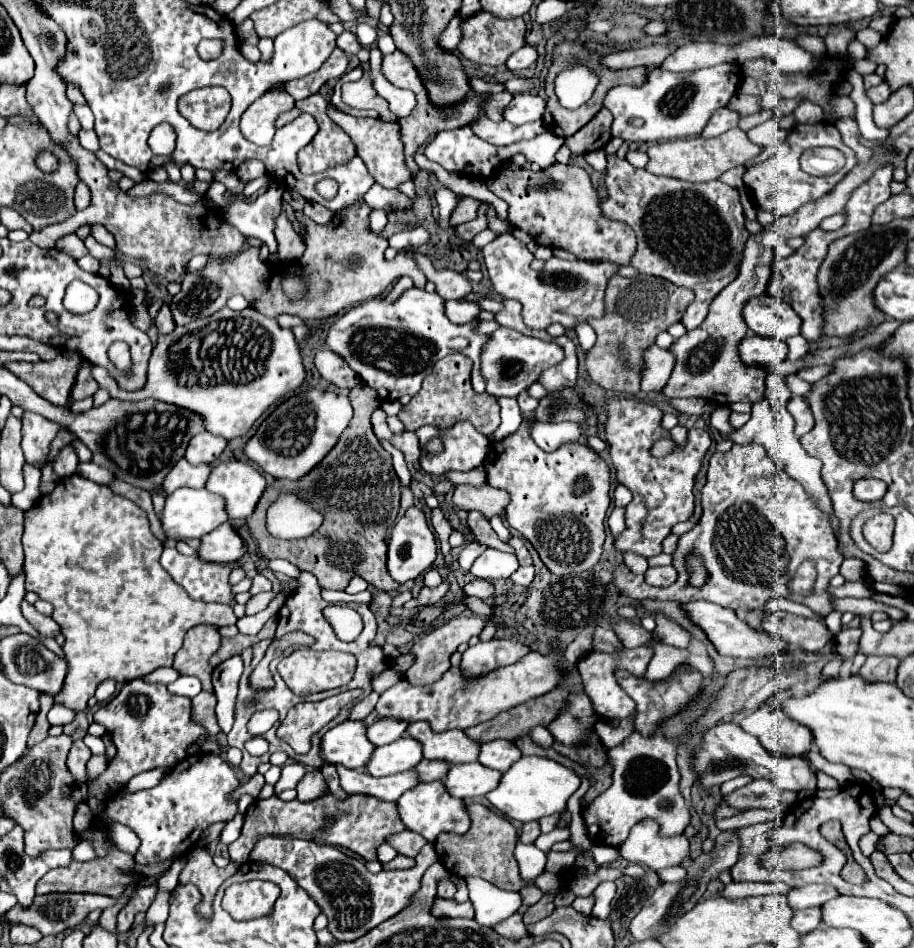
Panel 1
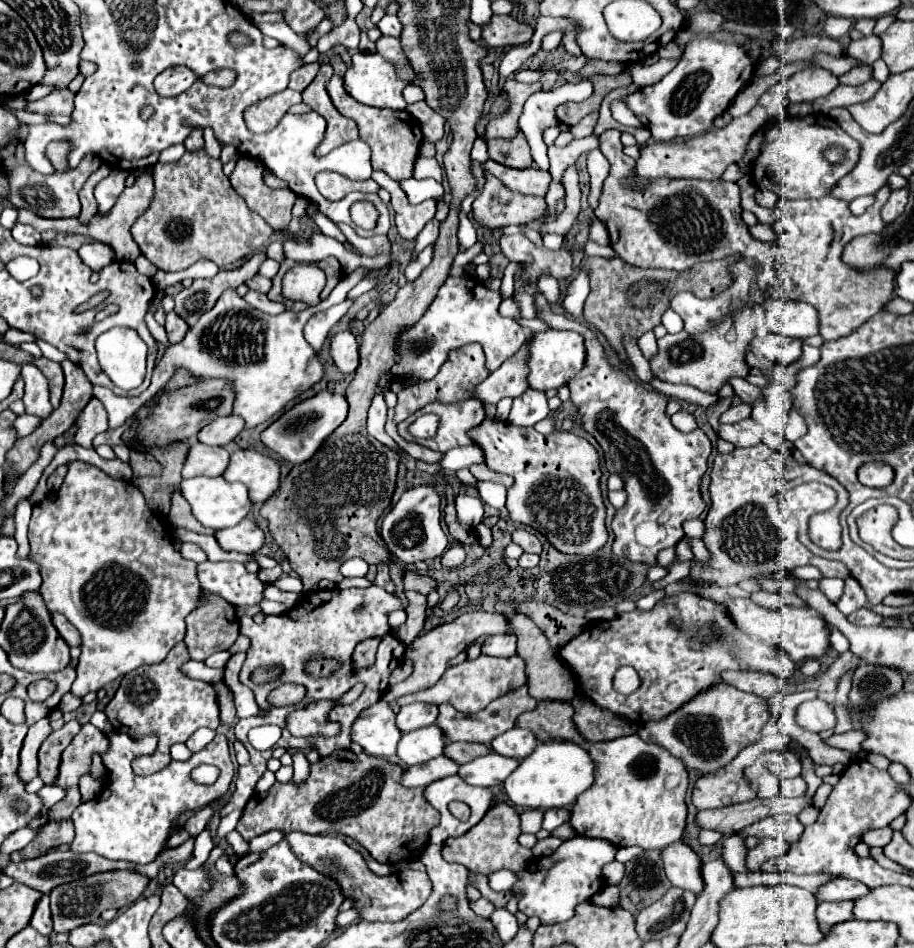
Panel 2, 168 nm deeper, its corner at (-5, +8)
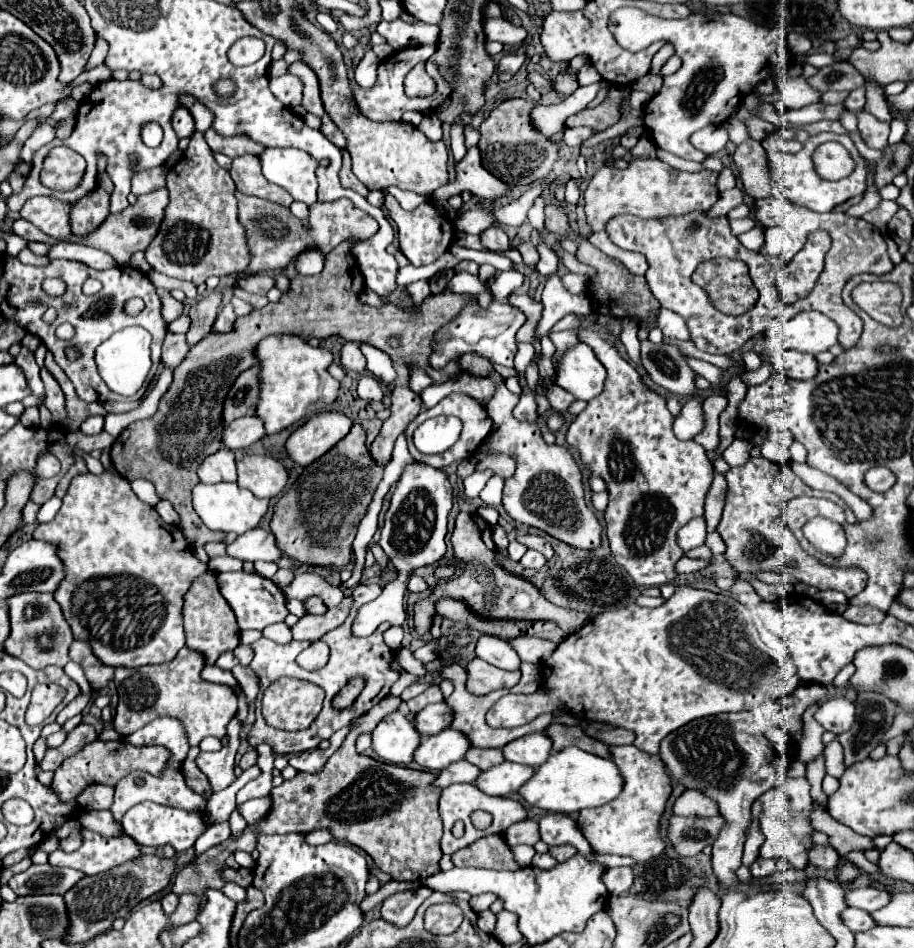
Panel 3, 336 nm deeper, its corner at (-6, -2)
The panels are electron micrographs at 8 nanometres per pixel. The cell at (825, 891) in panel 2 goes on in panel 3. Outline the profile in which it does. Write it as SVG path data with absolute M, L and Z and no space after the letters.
M856 888L856 890L850 890L846 892L846 904L852 906L852 908L860 908L860 910L866 910L866 912L874 912L874 910L880 910L882 906L886 906L890 902L890 894L888 892L882 892L882 890L876 890L876 888Z

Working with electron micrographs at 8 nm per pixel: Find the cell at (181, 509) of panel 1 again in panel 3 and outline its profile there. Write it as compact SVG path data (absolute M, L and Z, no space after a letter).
M218 482L218 484L198 484L192 490L192 504L200 520L210 528L210 530L220 530L220 532L234 532L234 534L244 534L250 528L256 528L260 518L268 510L268 500L260 500L248 490L238 488L238 484L230 482Z

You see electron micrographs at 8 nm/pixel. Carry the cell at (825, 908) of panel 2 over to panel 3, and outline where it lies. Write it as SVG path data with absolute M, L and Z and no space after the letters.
M846 908L842 914L840 914L842 922L846 928L850 928L852 932L866 932L870 928L874 928L874 920L870 918L868 912L862 912L858 908Z

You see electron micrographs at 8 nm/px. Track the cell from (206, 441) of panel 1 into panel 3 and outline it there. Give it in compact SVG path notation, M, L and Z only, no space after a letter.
M244 416L234 422L230 422L222 432L222 446L228 450L240 450L248 448L250 444L258 442L264 436L262 420L256 416Z

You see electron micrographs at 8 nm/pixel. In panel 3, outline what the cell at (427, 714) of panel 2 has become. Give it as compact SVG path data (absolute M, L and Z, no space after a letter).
M444 702L430 704L424 710L420 710L418 714L414 714L414 728L420 736L434 736L434 734L442 732L444 728L448 728L450 722L452 722L452 714Z

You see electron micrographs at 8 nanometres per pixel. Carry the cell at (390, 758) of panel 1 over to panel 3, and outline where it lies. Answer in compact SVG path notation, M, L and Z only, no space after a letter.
M446 728L440 734L422 738L420 746L414 752L414 762L422 770L438 772L448 764L462 760L468 748L470 748L470 742L462 732Z

